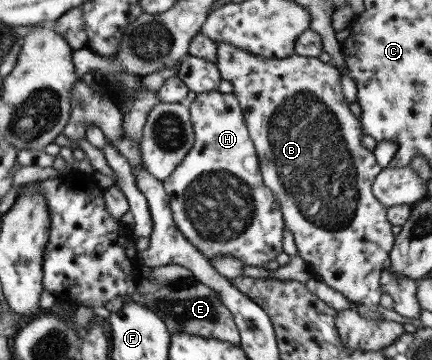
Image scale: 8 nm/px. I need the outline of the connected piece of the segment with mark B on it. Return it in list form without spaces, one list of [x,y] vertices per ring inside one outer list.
[[[225,42],[218,44],[217,55],[216,64],[220,72],[220,78],[221,80],[229,81],[233,86],[232,94],[236,96],[239,102],[249,136],[254,142],[256,153],[261,161],[260,168],[264,184],[270,188],[276,197],[283,219],[285,220],[285,228],[293,232],[299,256],[309,264],[310,269],[320,281],[330,286],[330,288],[341,292],[346,300],[355,304],[354,310],[360,316],[364,316],[368,320],[377,320],[377,322],[380,322],[383,318],[378,312],[378,305],[380,296],[384,292],[380,277],[382,271],[387,268],[386,261],[389,260],[395,236],[392,233],[392,224],[388,222],[386,207],[377,200],[371,189],[374,179],[381,171],[380,165],[378,165],[374,153],[362,146],[363,131],[361,122],[352,114],[349,108],[350,102],[346,101],[346,97],[344,97],[339,70],[331,62],[324,63],[318,57],[294,54],[281,59],[266,58],[250,54],[247,50],[236,48],[233,44],[226,44]]]

